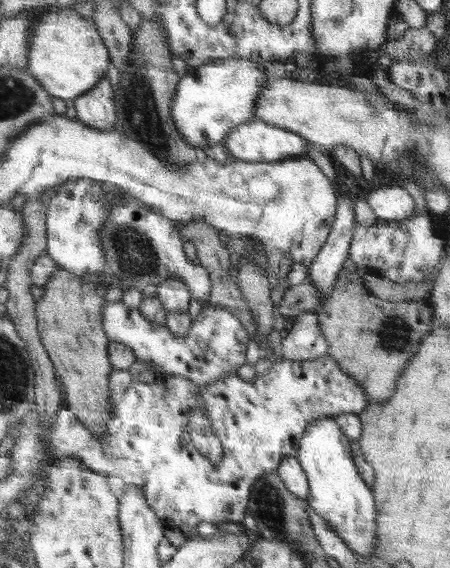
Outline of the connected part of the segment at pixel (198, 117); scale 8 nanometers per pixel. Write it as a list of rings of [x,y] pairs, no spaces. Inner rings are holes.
[[[223,58],[212,61],[197,68],[188,68],[188,72],[180,79],[176,90],[174,102],[171,103],[172,117],[175,117],[176,128],[179,129],[183,138],[192,147],[200,150],[209,145],[215,145],[224,140],[236,127],[254,120],[256,117],[255,105],[259,98],[260,90],[263,90],[267,82],[262,70],[263,65],[241,58]]]

